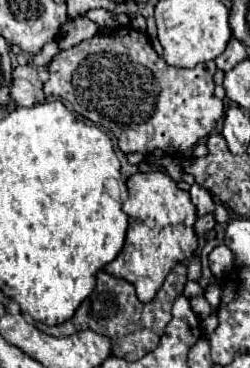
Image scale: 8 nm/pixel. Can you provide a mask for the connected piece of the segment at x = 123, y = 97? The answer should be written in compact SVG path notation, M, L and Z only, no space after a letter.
M120 26L114 32L98 32L90 40L58 52L48 64L50 78L44 82L44 94L68 100L74 112L112 132L124 154L140 152L146 156L154 150L164 150L170 156L182 156L188 154L198 140L206 138L224 116L224 104L214 96L214 72L214 62L204 62L194 68L172 68L156 54L144 32L138 32L132 26Z

